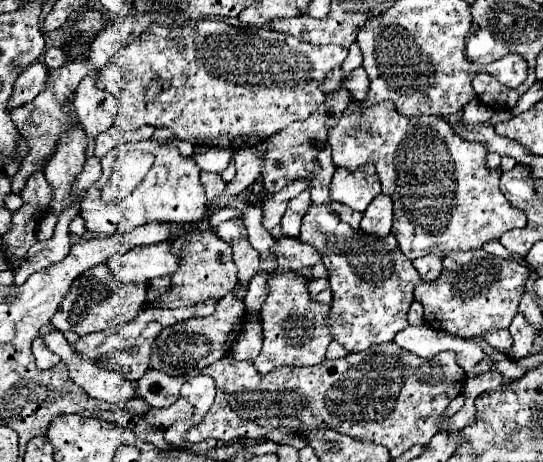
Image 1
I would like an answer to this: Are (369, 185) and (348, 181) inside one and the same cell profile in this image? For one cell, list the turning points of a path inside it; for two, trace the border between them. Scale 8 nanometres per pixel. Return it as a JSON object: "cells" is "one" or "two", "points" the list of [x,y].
{"cells":"one","points":[[359,190]]}

